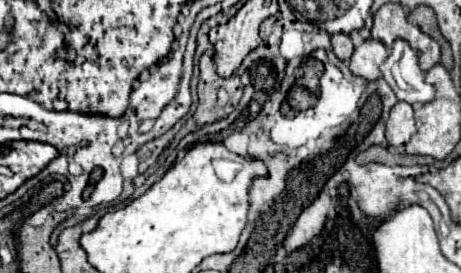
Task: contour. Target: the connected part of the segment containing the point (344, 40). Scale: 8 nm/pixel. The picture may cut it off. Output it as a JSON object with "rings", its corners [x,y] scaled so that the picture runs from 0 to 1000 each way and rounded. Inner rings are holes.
{"rings":[[[722,125],[718,132],[718,161],[722,161],[722,190],[735,220],[757,220],[766,198],[766,154],[753,125]]]}

